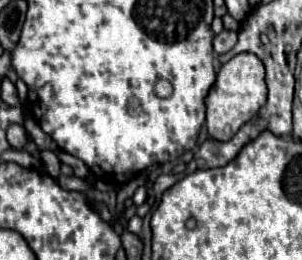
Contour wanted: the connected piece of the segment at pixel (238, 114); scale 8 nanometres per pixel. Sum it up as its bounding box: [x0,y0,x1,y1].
[205,52,267,142]

